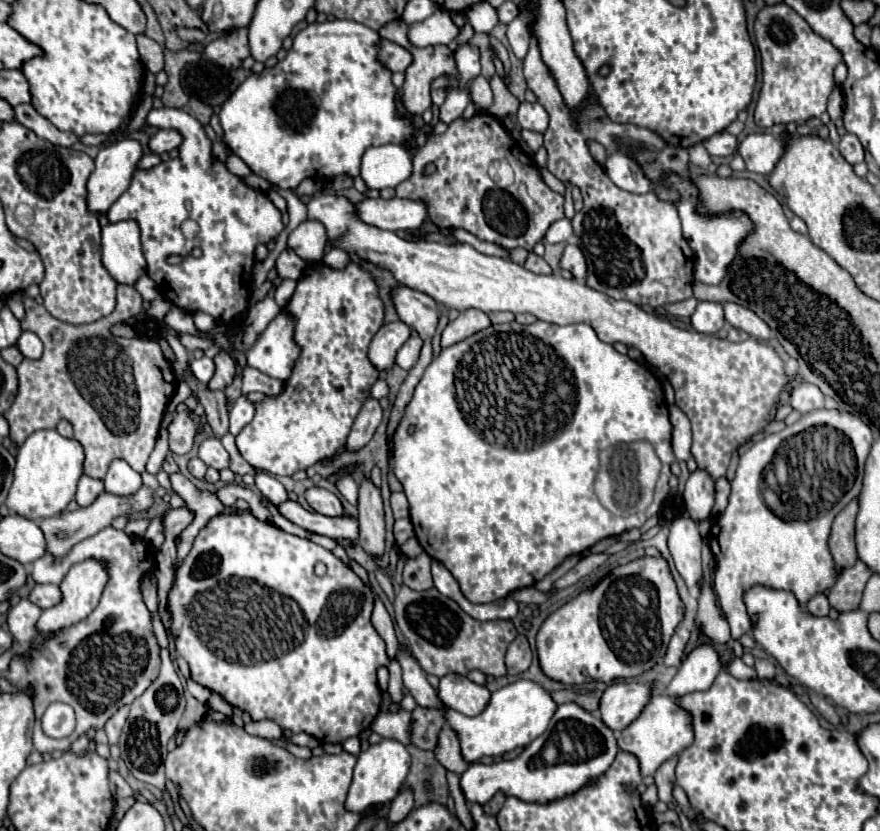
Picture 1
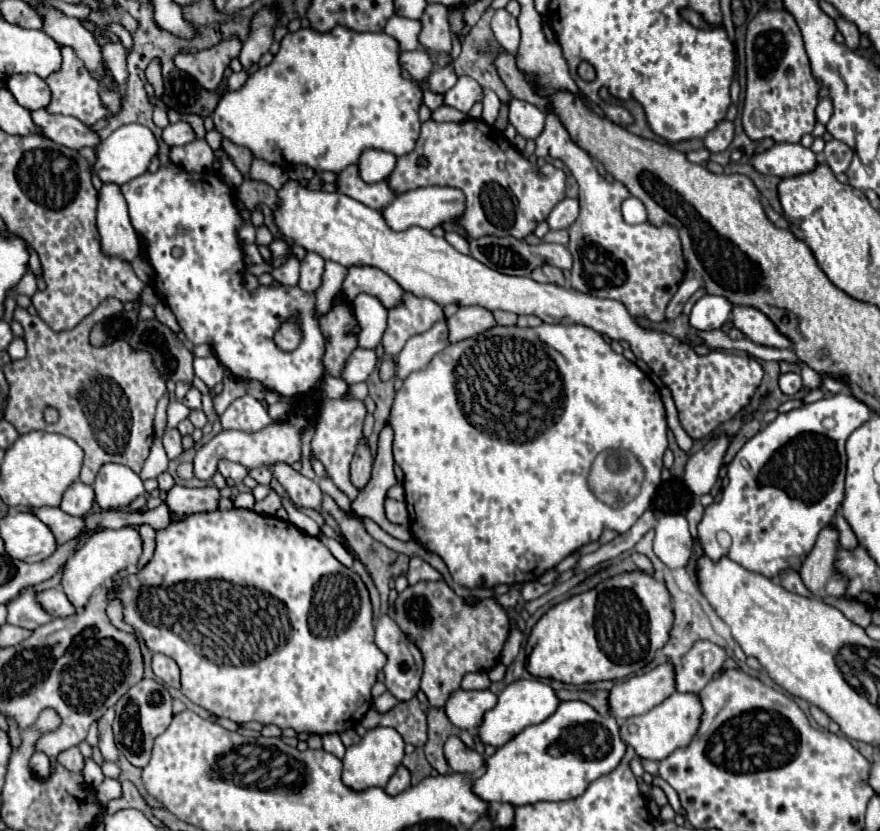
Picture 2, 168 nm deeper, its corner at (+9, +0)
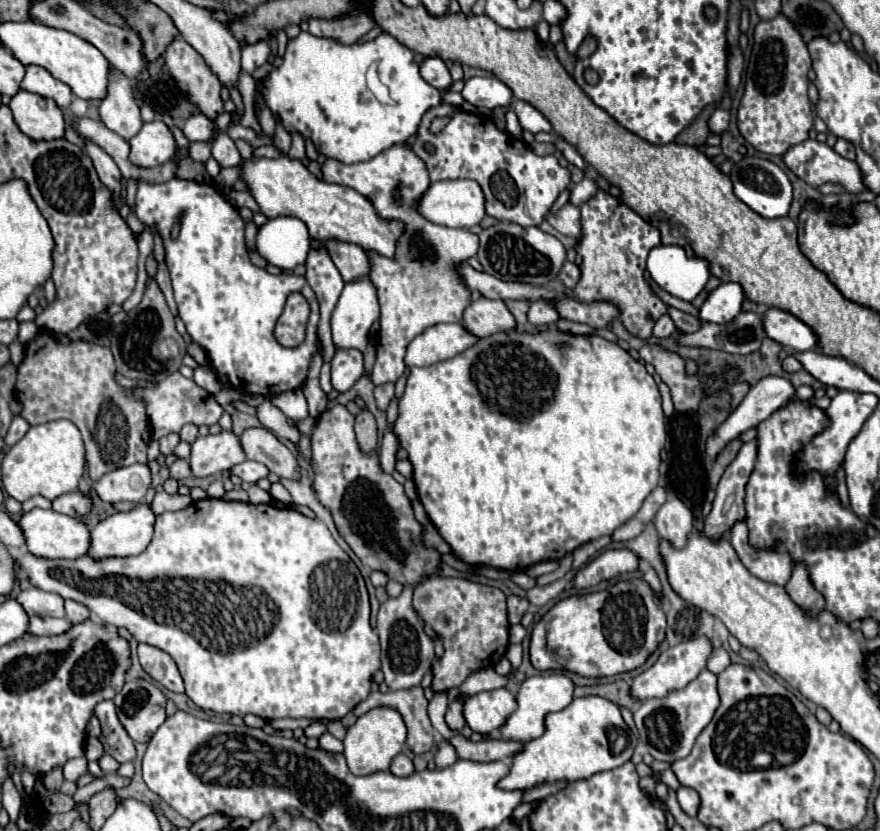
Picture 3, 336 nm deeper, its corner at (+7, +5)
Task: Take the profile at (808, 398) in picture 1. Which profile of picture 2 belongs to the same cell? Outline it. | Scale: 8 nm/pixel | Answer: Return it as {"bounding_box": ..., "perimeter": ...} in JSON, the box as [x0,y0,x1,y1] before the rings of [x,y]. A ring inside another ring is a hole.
{"bounding_box":[780,372,802,396],"perimeter":[[[796,372],[780,374],[780,388],[782,388],[784,394],[794,396],[794,394],[802,388],[802,378],[800,378],[800,374],[796,374]]]}

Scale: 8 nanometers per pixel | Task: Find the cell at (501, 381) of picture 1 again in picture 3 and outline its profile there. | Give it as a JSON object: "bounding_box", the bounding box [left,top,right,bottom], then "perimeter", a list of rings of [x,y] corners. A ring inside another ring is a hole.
{"bounding_box":[394,327,666,573],"perimeter":[[[548,327],[536,333],[510,329],[478,339],[476,345],[468,347],[452,359],[434,363],[430,367],[410,369],[404,395],[398,401],[394,435],[400,447],[406,449],[414,467],[414,483],[426,515],[442,539],[450,545],[452,553],[472,567],[494,567],[512,573],[524,573],[534,563],[558,561],[588,541],[594,541],[602,535],[612,535],[614,529],[638,513],[644,499],[658,485],[660,451],[664,449],[666,441],[666,417],[654,377],[646,371],[644,363],[630,357],[628,351],[624,351],[620,345],[610,343],[598,335],[572,335],[556,327]]]}

